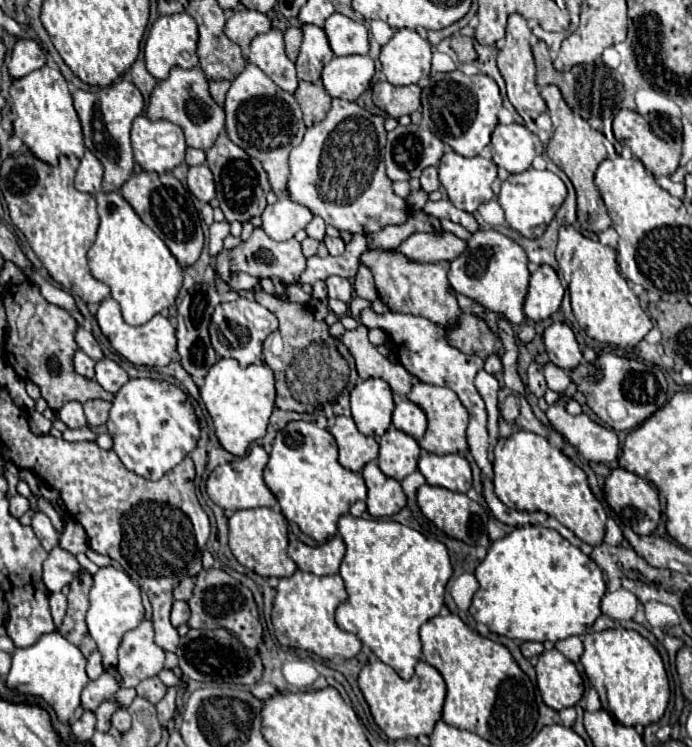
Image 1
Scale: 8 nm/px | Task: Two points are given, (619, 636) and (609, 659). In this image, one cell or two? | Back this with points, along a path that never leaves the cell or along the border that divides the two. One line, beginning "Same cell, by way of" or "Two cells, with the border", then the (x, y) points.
Same cell, by way of (610, 650)

